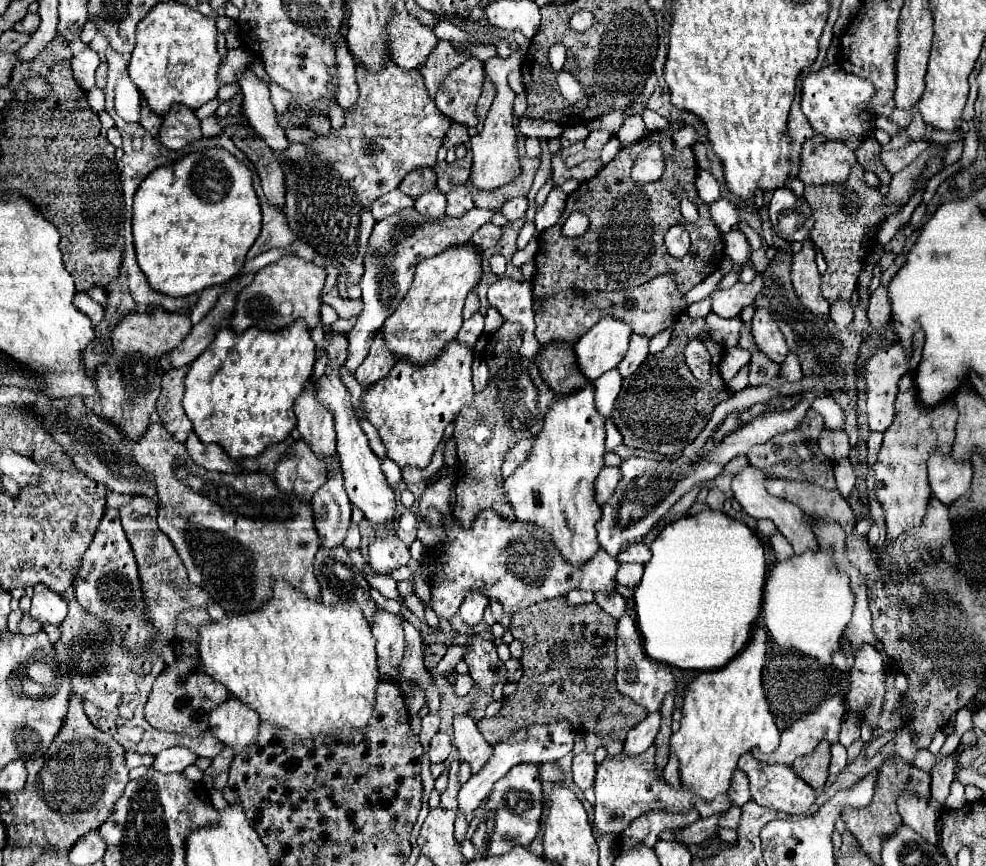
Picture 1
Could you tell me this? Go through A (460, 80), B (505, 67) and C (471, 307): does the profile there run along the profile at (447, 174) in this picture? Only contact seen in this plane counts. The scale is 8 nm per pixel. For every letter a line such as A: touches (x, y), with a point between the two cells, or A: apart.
A: apart
B: touches (472, 161)
C: apart

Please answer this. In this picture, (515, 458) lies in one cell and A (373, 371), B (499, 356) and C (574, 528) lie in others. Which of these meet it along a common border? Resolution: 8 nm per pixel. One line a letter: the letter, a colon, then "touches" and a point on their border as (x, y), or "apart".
A: apart
B: touches (506, 452)
C: touches (523, 461)

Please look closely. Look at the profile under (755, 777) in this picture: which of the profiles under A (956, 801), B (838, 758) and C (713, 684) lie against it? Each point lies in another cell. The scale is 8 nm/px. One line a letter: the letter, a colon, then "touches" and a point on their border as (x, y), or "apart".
A: apart
B: apart
C: touches (739, 757)

